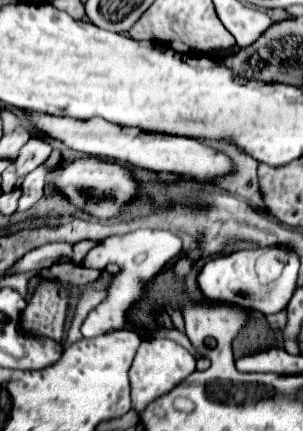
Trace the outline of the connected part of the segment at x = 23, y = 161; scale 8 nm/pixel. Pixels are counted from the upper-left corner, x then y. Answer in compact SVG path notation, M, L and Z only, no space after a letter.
M30 139L28 145L24 147L24 151L20 153L20 159L18 159L18 167L16 167L18 181L22 181L22 179L24 179L26 175L30 175L40 163L44 163L50 153L52 153L52 147L50 147L50 145L46 145L46 143L40 141L40 139Z

